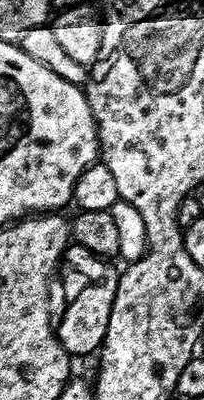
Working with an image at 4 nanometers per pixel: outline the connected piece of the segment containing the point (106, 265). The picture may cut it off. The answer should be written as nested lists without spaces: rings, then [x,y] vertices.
[[[75,242],[64,250],[62,275],[64,271],[64,295],[68,298],[68,304],[64,307],[64,316],[61,319],[59,316],[55,328],[62,349],[66,349],[73,357],[88,355],[91,351],[92,354],[99,352],[104,345],[106,325],[110,325],[110,309],[114,309],[114,293],[118,293],[118,281],[120,280],[117,268],[114,269],[111,265],[112,263],[107,258],[100,258],[90,249],[83,248]]]

